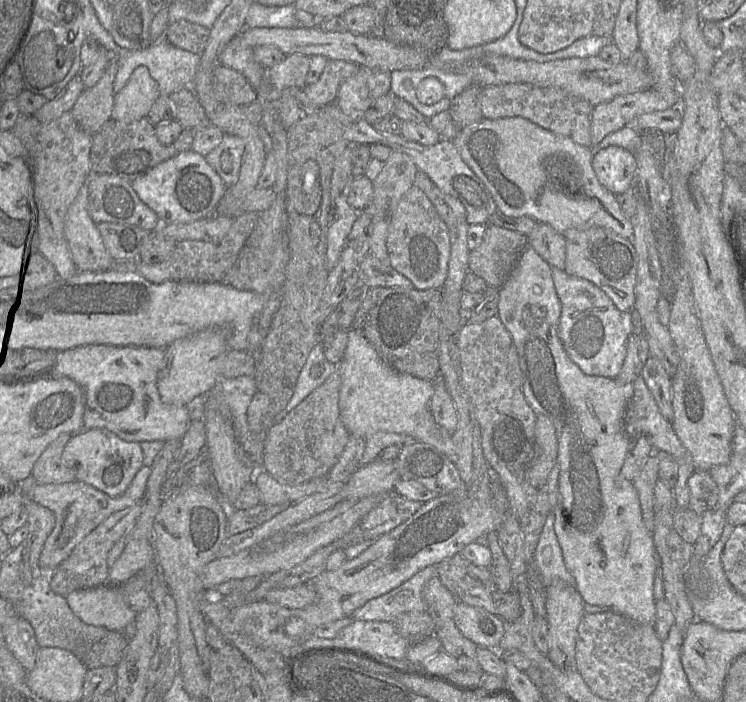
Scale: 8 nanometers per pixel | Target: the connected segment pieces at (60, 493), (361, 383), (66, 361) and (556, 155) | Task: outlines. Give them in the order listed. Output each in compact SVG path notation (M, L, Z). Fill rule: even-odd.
M78 480L63 484L36 483L31 490L30 499L48 508L55 515L55 527L39 557L39 566L44 568L56 568L89 533L113 513L125 509L123 504L133 500L111 500L111 496L102 490Z
M354 329L348 330L347 346L340 361L341 386L339 390L340 418L350 435L366 436L375 432L394 432L411 436L415 441L435 447L453 463L457 459L452 433L434 420L430 410L433 382L401 373L388 365L370 345L366 338Z
M91 345L56 351L58 378L67 377L84 391L84 430L101 428L128 442L182 440L191 420L187 406L162 402L157 378L165 349Z
M522 117L482 119L459 129L452 139L463 161L490 191L497 209L509 217L528 216L536 222L550 225L564 238L570 230L586 230L591 227L609 229L623 238L631 239L633 226L626 217L615 195L599 182L592 165L592 151L568 137L555 134Z

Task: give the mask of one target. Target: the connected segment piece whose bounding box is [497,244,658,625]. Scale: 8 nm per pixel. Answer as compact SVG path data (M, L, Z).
M528 244L520 254L518 262L509 278L499 289L497 316L510 333L513 344L516 348L520 369L523 375L523 384L521 389L528 405L531 407L535 415L544 415L548 417L555 429L558 441L558 453L555 465L549 474L546 489L550 495L552 512L555 515L554 529L562 549L563 559L567 569L574 578L574 586L585 603L608 607L610 610L637 623L654 625L656 601L653 596L653 586L656 569L658 567L658 554L653 543L653 533L646 528L643 522L638 492L635 489L633 482L630 482L629 485L619 485L617 483L617 477L624 463L630 440L624 431L624 414L627 404L633 394L633 381L620 384L616 379L606 378L603 376L591 376L582 372L581 369L569 358L561 340L558 337L557 329L560 314L561 302L557 296L554 286L552 268Z

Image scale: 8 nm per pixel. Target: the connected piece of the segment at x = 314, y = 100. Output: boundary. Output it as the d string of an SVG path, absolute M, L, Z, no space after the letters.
M328 60L319 80L298 90L298 102L305 109L318 109L334 103L340 85L359 67L345 60Z

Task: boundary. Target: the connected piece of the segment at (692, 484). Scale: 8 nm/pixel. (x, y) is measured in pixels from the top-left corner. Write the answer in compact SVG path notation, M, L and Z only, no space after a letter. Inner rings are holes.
M695 470L688 479L690 507L699 513L712 509L718 500L718 486L707 470Z

